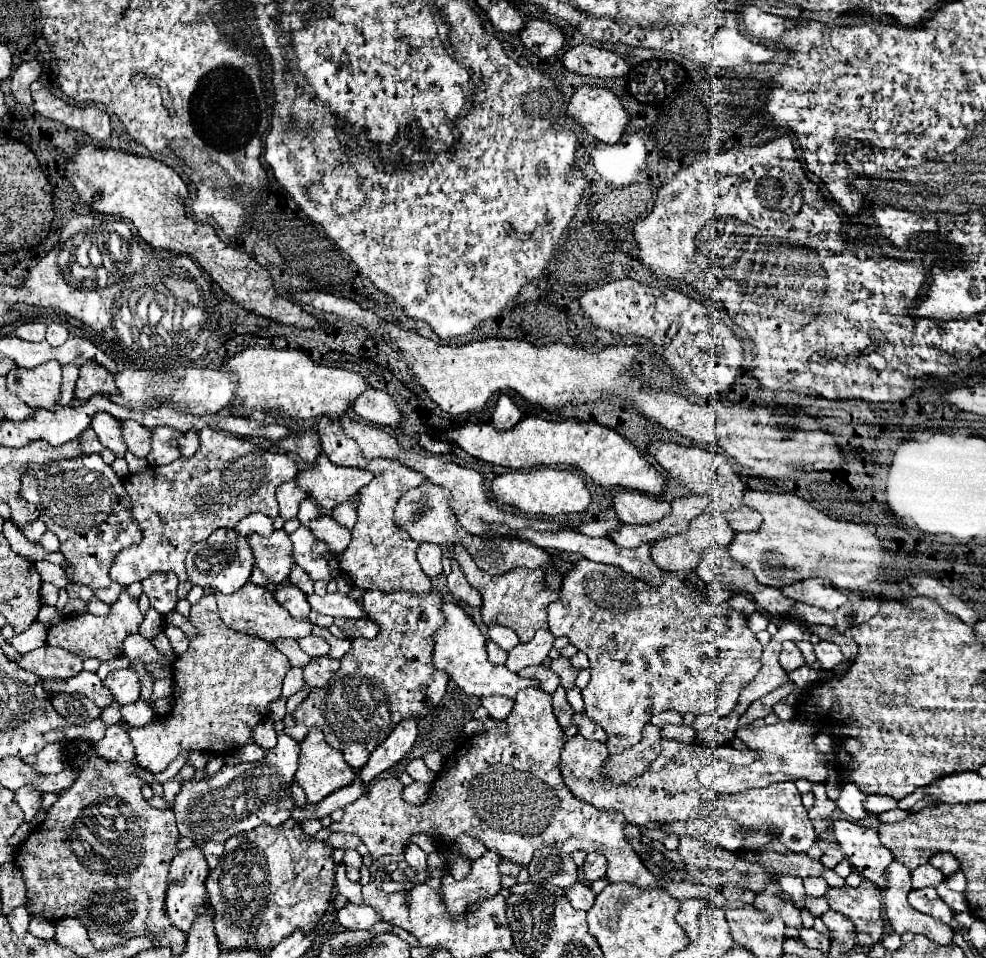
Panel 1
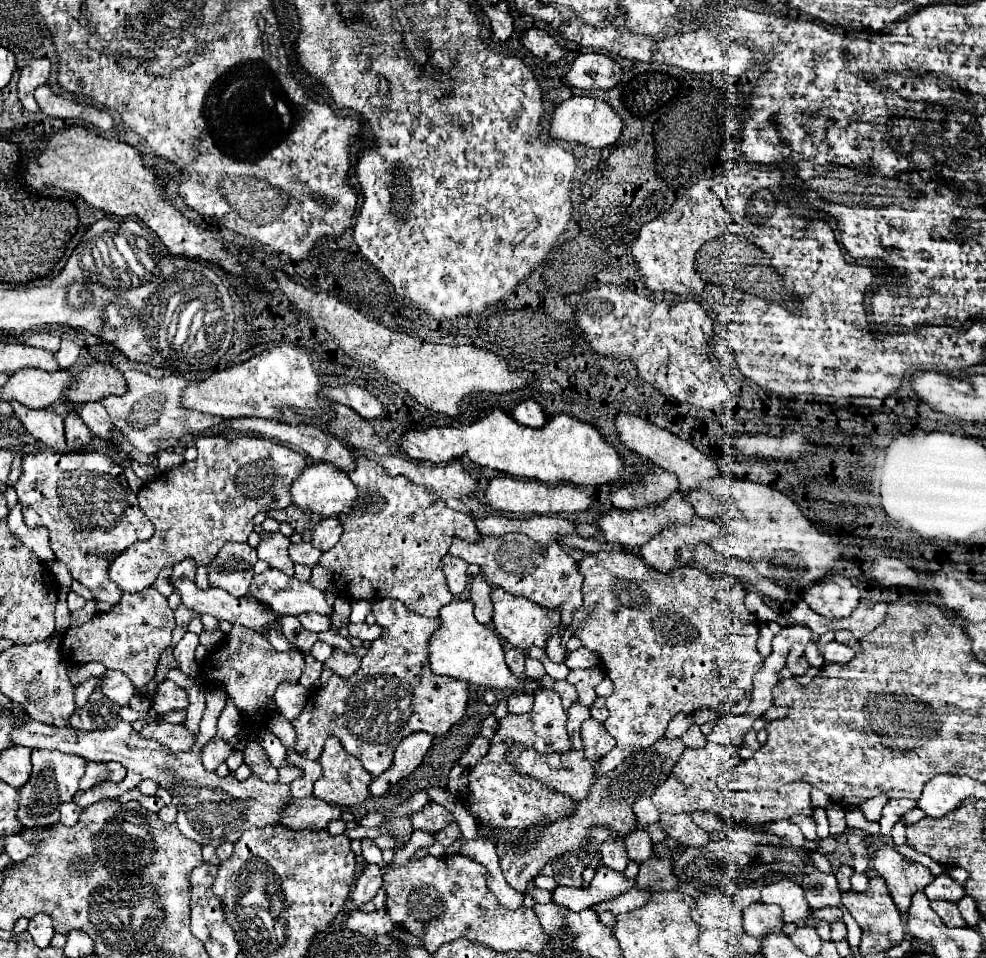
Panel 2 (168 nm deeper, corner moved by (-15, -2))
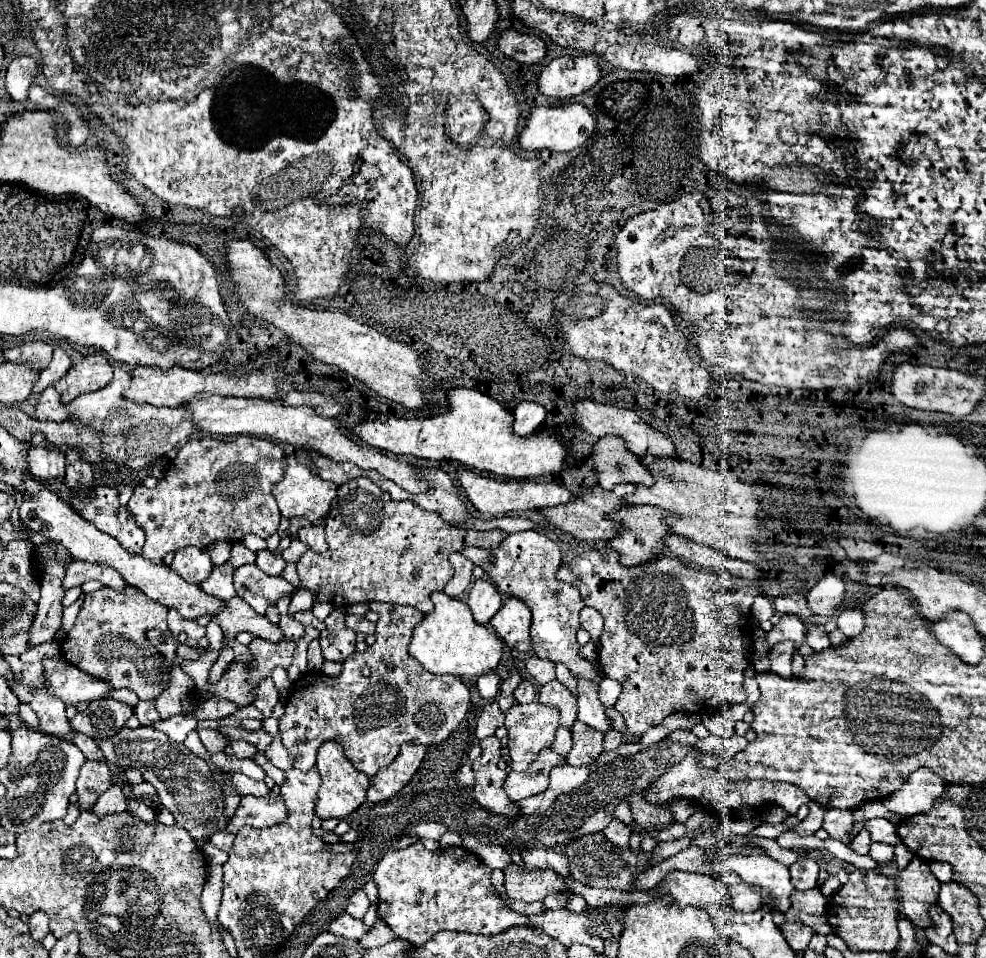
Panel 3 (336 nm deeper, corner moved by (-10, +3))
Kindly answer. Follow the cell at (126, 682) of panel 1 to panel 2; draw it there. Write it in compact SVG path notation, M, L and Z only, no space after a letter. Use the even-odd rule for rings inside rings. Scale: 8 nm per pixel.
M106 671L98 687L102 689L104 697L108 697L110 701L116 701L118 705L128 705L130 697L136 693L132 683L120 671Z

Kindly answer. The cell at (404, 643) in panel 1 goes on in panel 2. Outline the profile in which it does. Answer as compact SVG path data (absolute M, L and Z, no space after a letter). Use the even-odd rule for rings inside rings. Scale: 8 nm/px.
M376 599L372 603L372 613L382 627L382 635L368 647L360 669L348 679L332 675L322 689L310 693L312 701L308 697L304 711L292 721L292 725L296 729L294 749L298 755L318 761L326 737L334 735L344 745L346 753L358 757L364 769L370 775L378 777L390 769L394 751L404 737L416 731L424 731L428 735L446 735L448 729L464 717L468 705L468 685L464 681L434 675L428 667L428 639L440 627L440 619L412 613L404 603L396 599Z

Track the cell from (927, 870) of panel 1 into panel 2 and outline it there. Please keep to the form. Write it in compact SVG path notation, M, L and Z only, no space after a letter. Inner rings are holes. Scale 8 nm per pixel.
M938 875L926 889L924 889L926 897L932 899L944 899L944 901L952 901L958 903L960 899L966 897L966 891L960 883L956 883L954 879L950 879L948 875Z

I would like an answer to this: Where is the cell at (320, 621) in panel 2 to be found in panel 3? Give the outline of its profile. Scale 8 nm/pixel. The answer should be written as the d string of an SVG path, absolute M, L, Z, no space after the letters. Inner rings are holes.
M311 610L295 612L295 614L293 614L293 618L295 618L297 622L301 622L303 626L313 626L313 628L317 628L317 630L323 630L323 628L325 628L325 624L323 624L321 620L317 620L317 618L313 616L313 612L311 612Z

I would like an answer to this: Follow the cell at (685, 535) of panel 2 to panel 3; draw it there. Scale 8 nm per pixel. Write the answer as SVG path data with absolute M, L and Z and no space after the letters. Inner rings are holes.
M631 506L631 508L623 508L615 514L611 514L613 520L619 520L625 526L625 532L621 532L617 538L607 542L611 548L615 548L621 554L623 566L639 566L639 564L651 562L661 556L661 552L665 550L663 538L673 534L671 526L667 526L667 522L665 522L667 516L669 514L665 510L655 508L655 506Z

